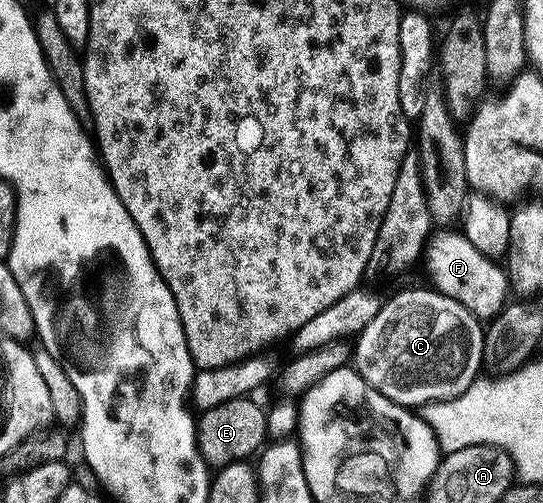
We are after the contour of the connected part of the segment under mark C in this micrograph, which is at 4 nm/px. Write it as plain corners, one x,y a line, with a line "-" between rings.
432,287
405,289
380,306
378,314
356,338
357,362
355,368
364,381
388,401
406,407
420,407
431,401
450,401
465,393
482,372
485,331
482,322
466,305
438,293

